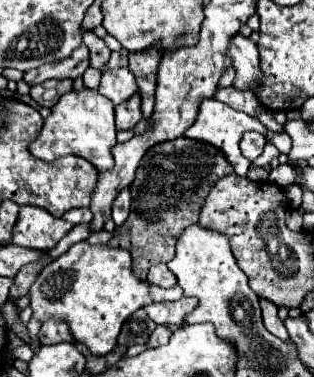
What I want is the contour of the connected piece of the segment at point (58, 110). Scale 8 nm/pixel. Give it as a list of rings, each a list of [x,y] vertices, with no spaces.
[[[70,91],[64,93],[58,103],[52,107],[50,117],[44,119],[44,127],[38,139],[30,145],[32,155],[38,159],[50,161],[60,155],[80,155],[90,161],[100,173],[114,167],[112,147],[116,145],[116,127],[114,127],[114,105],[110,99],[104,99],[98,91]]]

